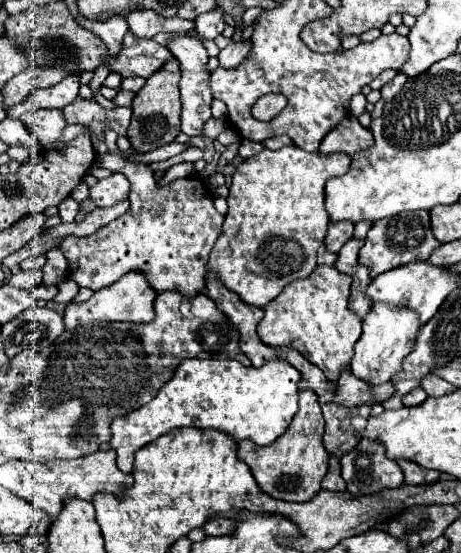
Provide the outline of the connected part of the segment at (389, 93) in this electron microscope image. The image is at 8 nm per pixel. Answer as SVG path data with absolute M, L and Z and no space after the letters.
M398 73L390 83L386 83L382 89L380 89L380 93L382 93L382 101L392 101L394 97L396 97L396 93L402 89L402 85L406 83L408 79L402 75L402 73Z

